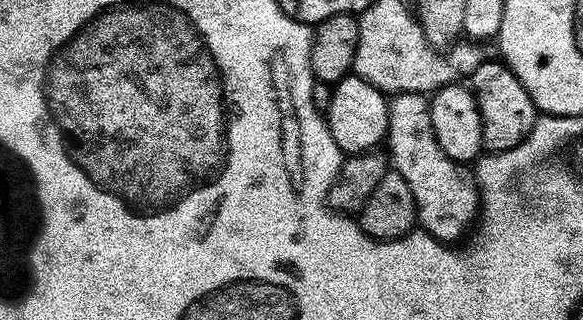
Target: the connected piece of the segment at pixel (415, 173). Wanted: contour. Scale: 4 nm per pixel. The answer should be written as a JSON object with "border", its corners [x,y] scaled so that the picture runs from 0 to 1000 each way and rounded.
{"border":[[[683,288],[666,309],[667,416],[664,494],[672,528],[705,588],[720,716],[765,763],[784,753],[806,719],[822,681],[822,597],[813,534],[796,506],[774,500],[746,438],[739,400],[739,350],[731,297]]]}

